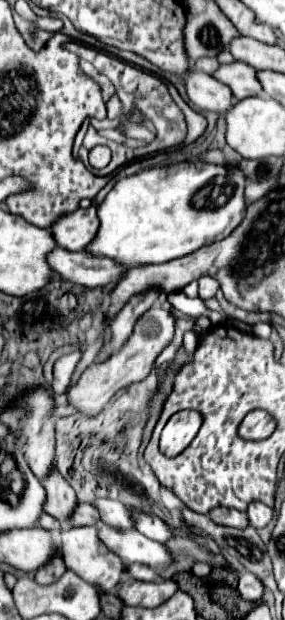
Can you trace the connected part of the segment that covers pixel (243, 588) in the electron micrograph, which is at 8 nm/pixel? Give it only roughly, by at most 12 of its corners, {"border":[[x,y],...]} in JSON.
{"border":[[240,572],[238,592],[244,600],[262,602],[266,586]]}

